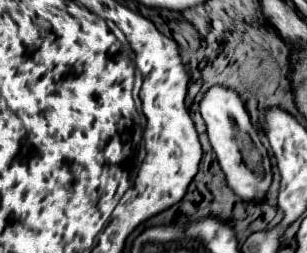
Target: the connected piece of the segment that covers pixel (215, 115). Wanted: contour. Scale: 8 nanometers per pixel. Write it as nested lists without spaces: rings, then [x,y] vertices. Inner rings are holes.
[[[211,87],[201,101],[201,115],[205,119],[211,147],[217,155],[229,187],[243,201],[263,201],[273,183],[271,159],[259,139],[259,133],[253,129],[249,113],[245,111],[239,95],[233,89]]]

